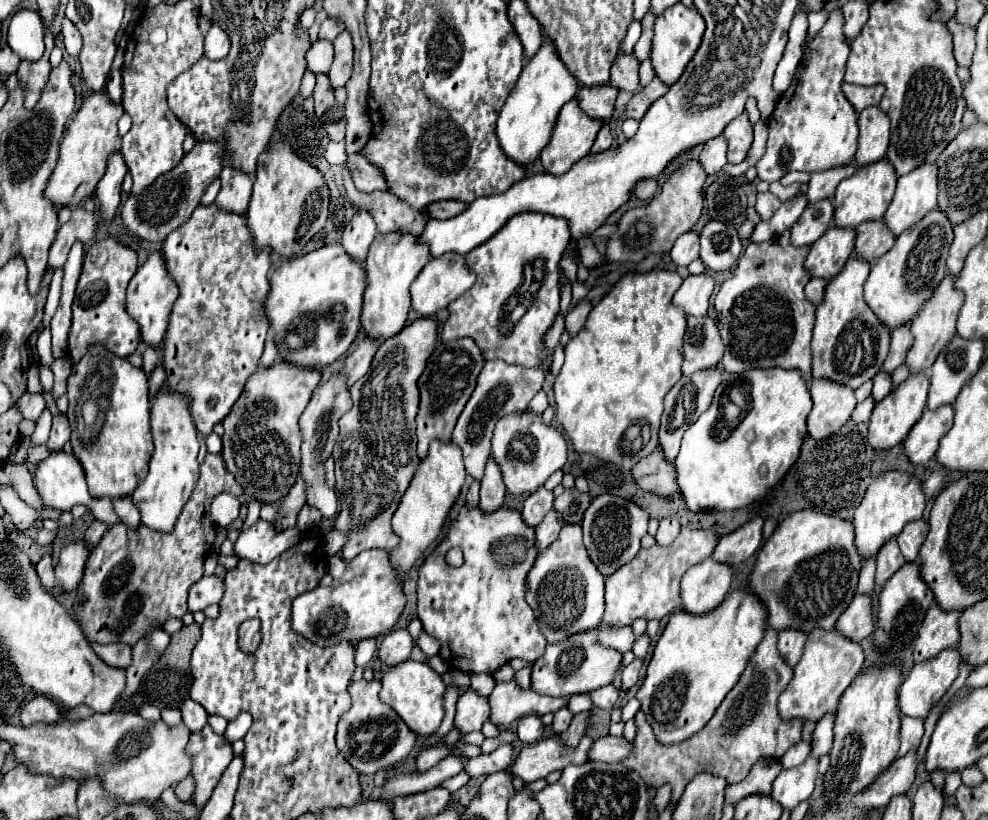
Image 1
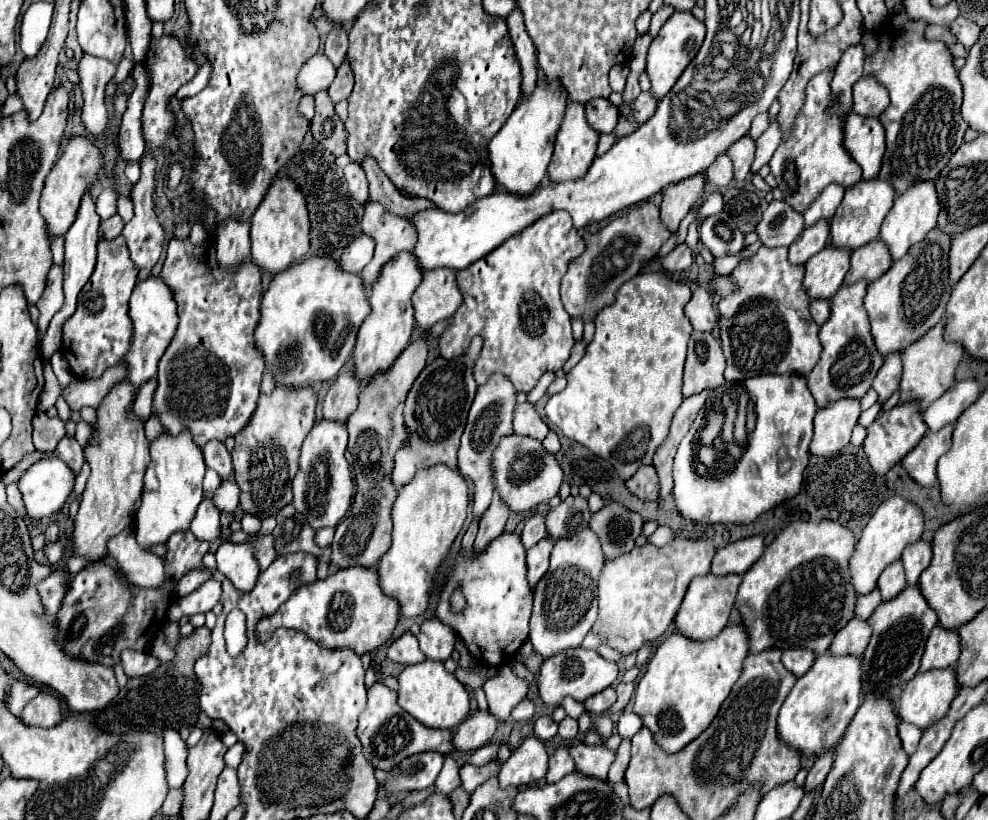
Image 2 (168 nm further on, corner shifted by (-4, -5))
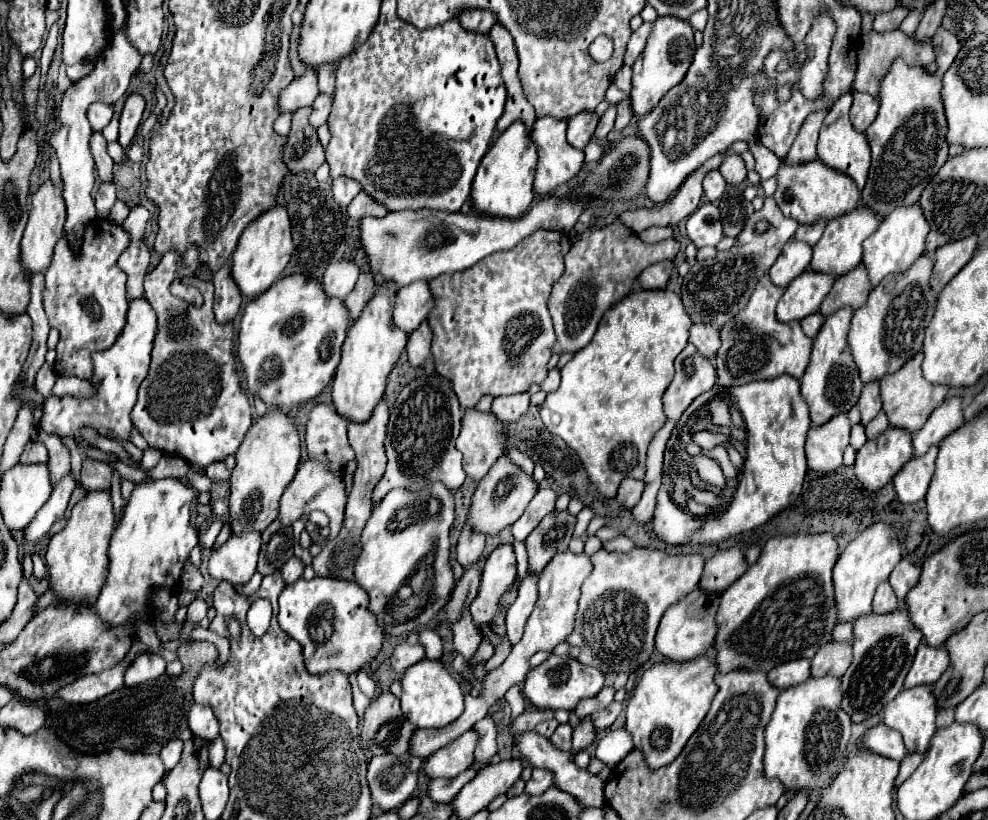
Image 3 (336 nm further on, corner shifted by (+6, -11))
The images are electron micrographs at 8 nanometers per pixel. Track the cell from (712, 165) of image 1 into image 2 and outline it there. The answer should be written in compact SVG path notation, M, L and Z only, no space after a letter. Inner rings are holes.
M719 154L715 158L715 162L705 172L707 172L709 182L719 186L719 188L727 186L733 180L733 166L731 166L731 160L727 154Z

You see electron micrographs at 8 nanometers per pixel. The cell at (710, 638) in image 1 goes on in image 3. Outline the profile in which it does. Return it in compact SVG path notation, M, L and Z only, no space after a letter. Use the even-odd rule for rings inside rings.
M699 656L689 662L659 662L647 668L635 686L627 702L627 724L625 730L631 734L635 748L643 752L649 770L669 766L691 734L699 728L701 720L711 708L711 700L717 692L715 664L711 658Z

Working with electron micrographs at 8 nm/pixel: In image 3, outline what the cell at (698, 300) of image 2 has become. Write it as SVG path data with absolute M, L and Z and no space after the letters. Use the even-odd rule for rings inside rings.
M693 324L689 342L697 346L697 352L703 358L713 358L717 354L717 350L721 348L719 332L715 332L715 328L711 328L709 324Z

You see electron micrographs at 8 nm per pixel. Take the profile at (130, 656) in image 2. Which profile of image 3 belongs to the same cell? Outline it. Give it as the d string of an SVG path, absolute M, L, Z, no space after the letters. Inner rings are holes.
M145 652L145 654L137 656L135 662L131 664L131 668L125 672L125 684L137 686L147 680L155 680L161 674L165 674L165 668L167 668L167 662L159 654Z

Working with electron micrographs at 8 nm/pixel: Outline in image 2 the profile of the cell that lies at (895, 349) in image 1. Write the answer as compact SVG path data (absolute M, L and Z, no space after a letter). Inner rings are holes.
M889 354L877 374L877 378L873 380L873 388L877 390L879 394L879 402L887 402L889 396L899 388L899 382L901 382L901 372L903 372L903 366L901 366L901 354Z

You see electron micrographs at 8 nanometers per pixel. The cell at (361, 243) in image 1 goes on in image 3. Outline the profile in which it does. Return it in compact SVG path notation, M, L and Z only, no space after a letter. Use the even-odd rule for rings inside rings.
M341 260L339 264L327 266L321 284L323 284L323 290L327 296L345 300L345 296L351 292L351 288L355 288L357 276L359 276L359 268L353 262Z

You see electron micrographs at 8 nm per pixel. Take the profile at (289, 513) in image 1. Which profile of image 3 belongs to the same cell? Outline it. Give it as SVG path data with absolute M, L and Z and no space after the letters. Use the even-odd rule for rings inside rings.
M279 520L271 522L263 532L263 544L259 552L259 574L267 576L279 570L291 556L291 528L283 528Z

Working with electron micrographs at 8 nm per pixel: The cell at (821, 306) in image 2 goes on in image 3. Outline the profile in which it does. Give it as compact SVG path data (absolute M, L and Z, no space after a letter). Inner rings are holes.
M811 314L811 316L807 316L807 318L801 322L801 328L803 328L803 332L805 332L809 338L815 338L815 336L819 334L823 322L825 322L825 318L823 318L821 314Z

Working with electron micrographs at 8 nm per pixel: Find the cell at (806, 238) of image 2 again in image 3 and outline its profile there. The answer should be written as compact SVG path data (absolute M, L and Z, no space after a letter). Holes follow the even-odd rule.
M789 240L769 270L771 282L781 288L789 286L793 278L797 278L807 270L809 260L811 260L811 246L797 240Z

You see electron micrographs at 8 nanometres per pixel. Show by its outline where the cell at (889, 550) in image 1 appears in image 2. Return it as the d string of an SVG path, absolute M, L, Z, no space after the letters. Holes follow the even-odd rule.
M901 560L893 562L891 566L887 566L887 568L881 572L879 582L877 582L883 600L895 598L895 596L905 588L905 584L907 584L907 580L905 580L905 572L903 572Z

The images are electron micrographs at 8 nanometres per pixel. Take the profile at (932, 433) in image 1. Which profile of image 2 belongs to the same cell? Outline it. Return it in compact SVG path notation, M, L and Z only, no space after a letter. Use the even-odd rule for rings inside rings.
M953 424L943 426L937 432L927 432L921 438L921 442L901 460L907 474L919 486L933 486L937 482L935 466L937 466L937 460L949 450L951 434L953 434Z

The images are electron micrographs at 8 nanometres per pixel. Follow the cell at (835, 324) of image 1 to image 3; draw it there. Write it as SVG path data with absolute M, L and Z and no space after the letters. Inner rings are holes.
M841 308L839 312L827 316L821 332L813 340L811 362L805 370L805 376L801 378L801 396L811 408L811 422L815 422L813 426L823 426L833 416L849 412L859 400L863 384L859 378L859 370L851 360L851 352L847 352L847 332L851 316L853 312L849 308Z

